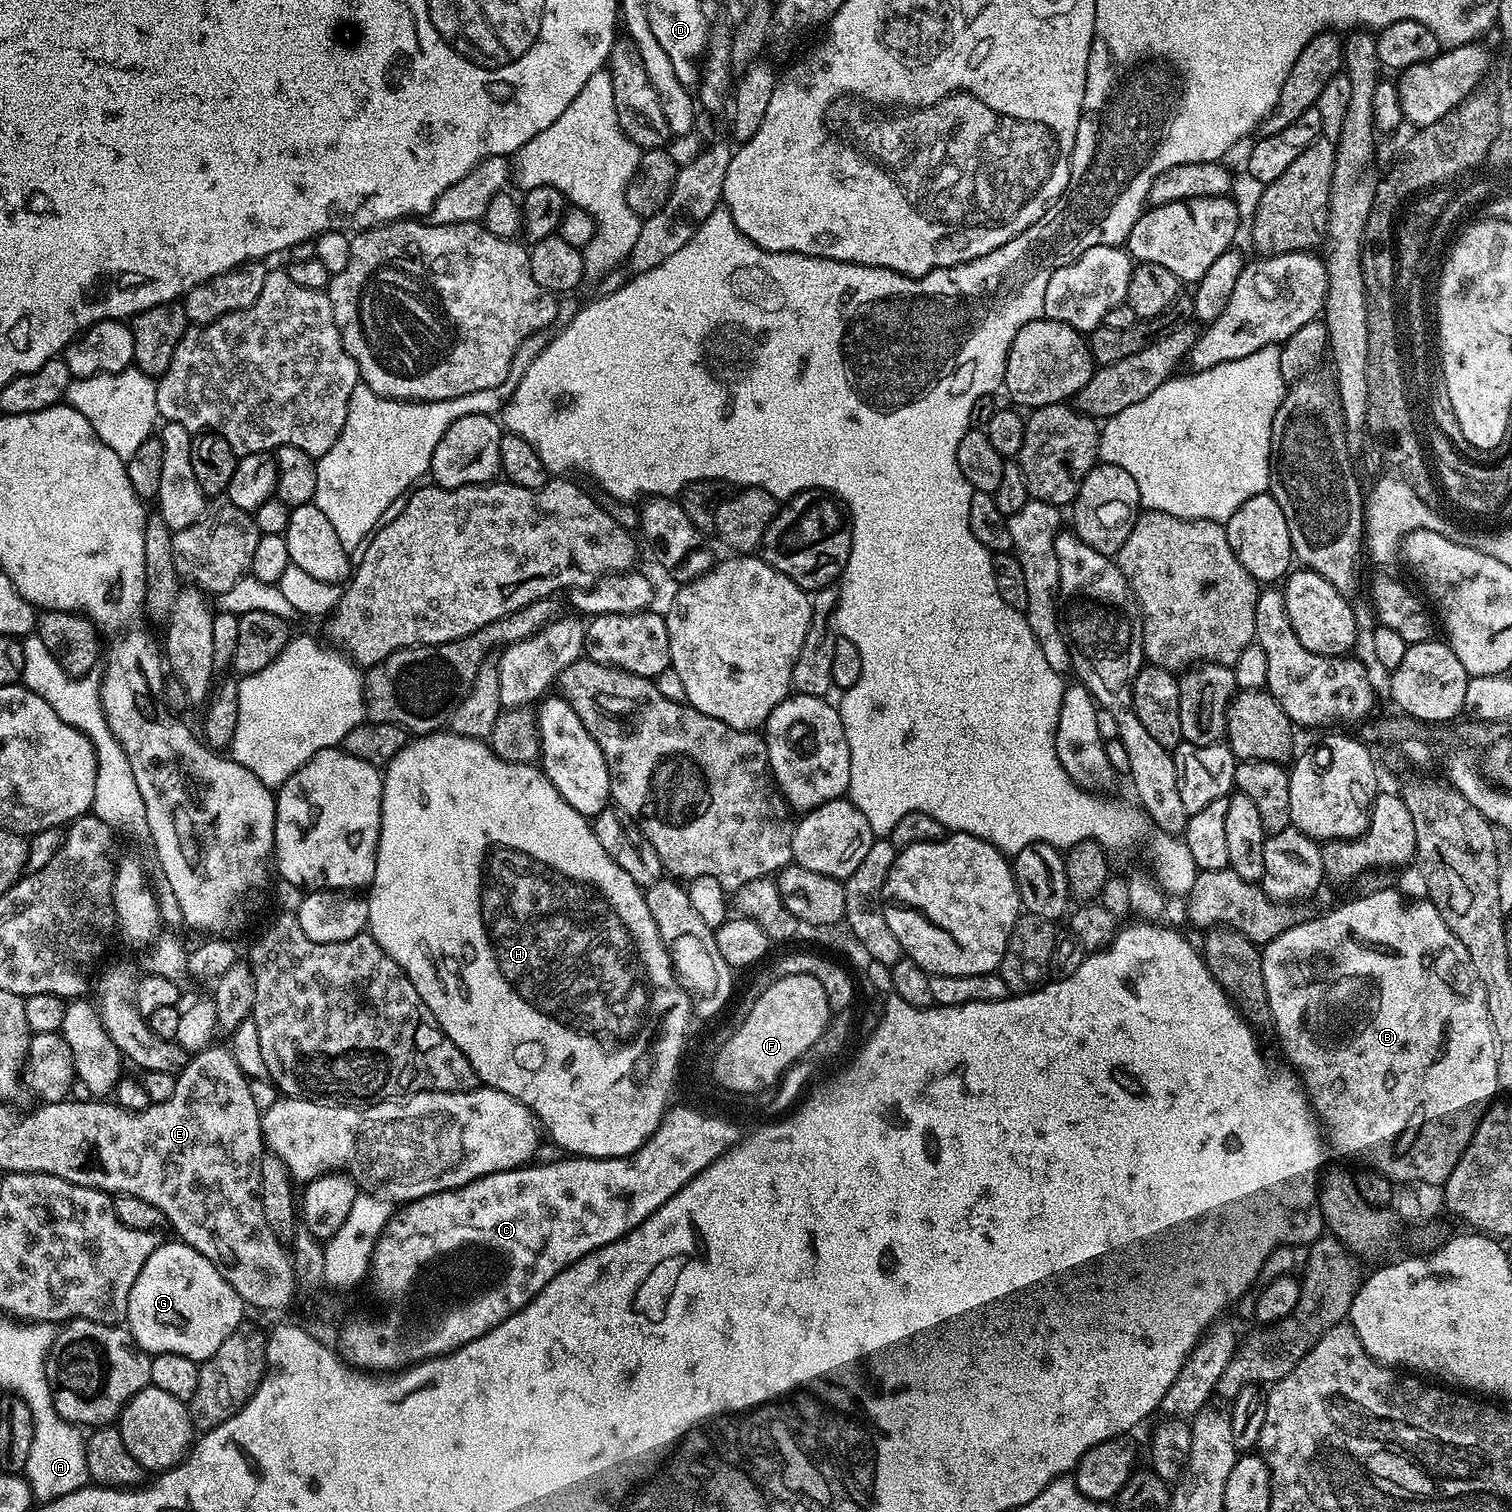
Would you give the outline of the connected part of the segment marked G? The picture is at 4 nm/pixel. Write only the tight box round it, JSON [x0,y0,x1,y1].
[126,1242,246,1362]

